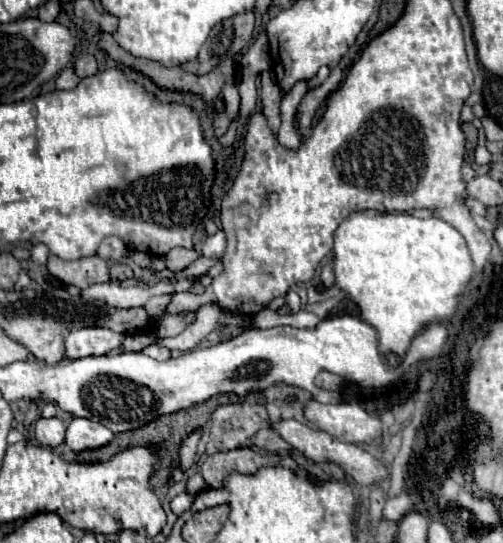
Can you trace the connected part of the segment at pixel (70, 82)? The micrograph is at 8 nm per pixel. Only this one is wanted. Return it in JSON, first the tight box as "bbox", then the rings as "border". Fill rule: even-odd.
{"bbox":[57,68,79,90],"border":[[[65,68],[59,76],[57,76],[57,88],[59,90],[71,90],[79,84],[79,78],[75,78],[73,68]]]}

